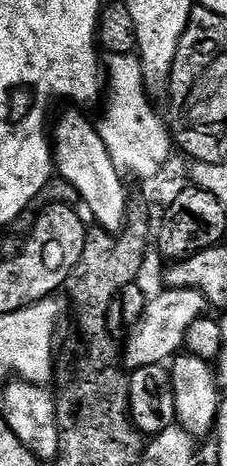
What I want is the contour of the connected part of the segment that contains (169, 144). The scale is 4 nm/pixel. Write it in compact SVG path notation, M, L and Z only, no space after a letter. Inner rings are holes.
M134 53L112 54L106 57L105 68L108 105L103 118L96 123L97 133L107 146L117 173L123 176L129 172L139 180L152 181L173 155L173 141L168 125L157 116L158 111L146 94L141 59Z

